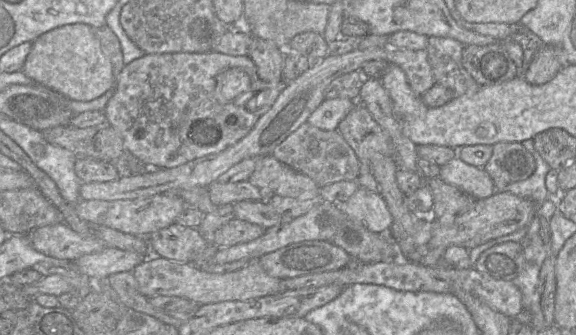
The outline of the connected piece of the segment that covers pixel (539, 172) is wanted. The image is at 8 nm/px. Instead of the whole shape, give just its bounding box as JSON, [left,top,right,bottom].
[505,139,551,206]

